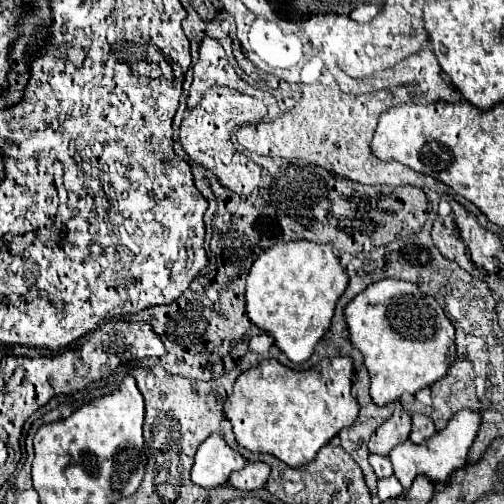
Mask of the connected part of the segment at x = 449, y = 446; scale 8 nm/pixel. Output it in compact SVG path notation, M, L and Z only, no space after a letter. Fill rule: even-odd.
M463 408L455 416L451 416L451 420L447 422L447 426L443 430L435 432L431 438L423 440L421 444L413 444L411 440L407 440L407 442L395 446L389 452L389 460L393 464L393 474L401 482L401 486L405 490L409 490L417 476L427 476L429 480L433 480L433 484L449 484L455 470L461 470L467 466L469 450L479 434L479 426L481 426L479 418L481 416L475 410Z

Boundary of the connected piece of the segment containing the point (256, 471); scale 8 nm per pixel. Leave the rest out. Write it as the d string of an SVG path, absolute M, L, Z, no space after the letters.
M249 462L239 472L233 472L229 476L229 484L237 490L257 490L263 488L269 478L269 466L263 462Z

